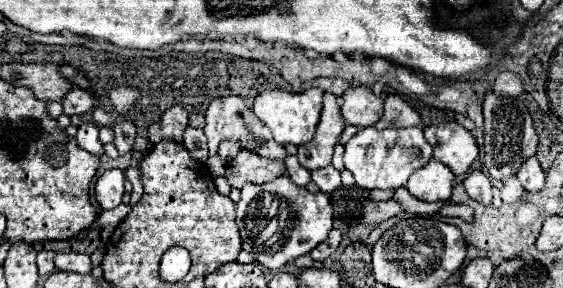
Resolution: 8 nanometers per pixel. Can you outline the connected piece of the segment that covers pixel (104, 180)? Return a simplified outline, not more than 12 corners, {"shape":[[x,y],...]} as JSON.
{"shape":[[108,170],[96,182],[102,210],[122,204],[124,172]]}

